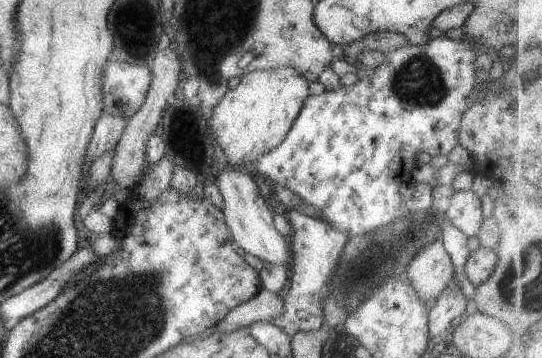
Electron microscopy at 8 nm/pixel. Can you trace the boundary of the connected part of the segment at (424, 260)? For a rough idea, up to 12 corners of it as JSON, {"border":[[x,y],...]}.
{"border":[[439,238],[419,251],[407,283],[433,304],[455,279]]}

